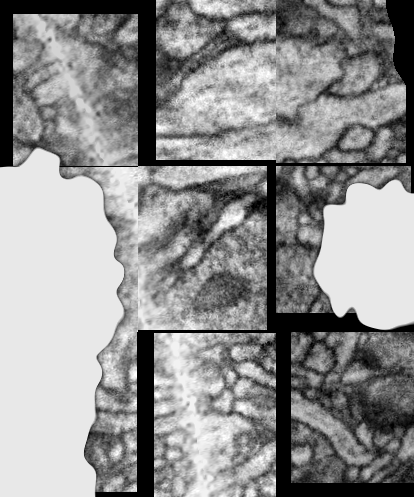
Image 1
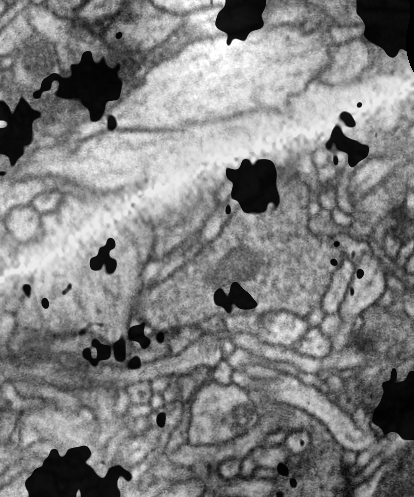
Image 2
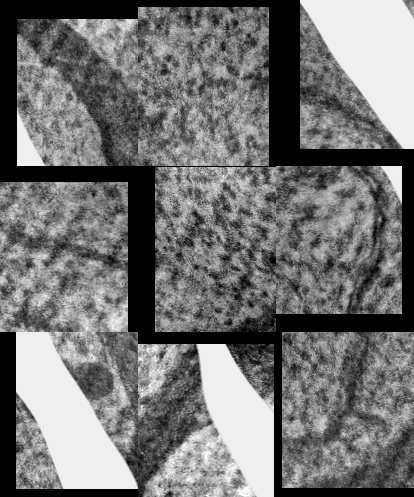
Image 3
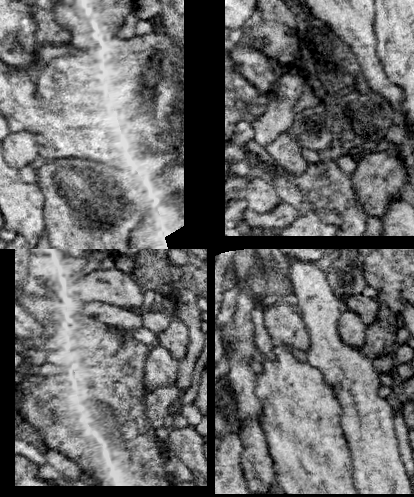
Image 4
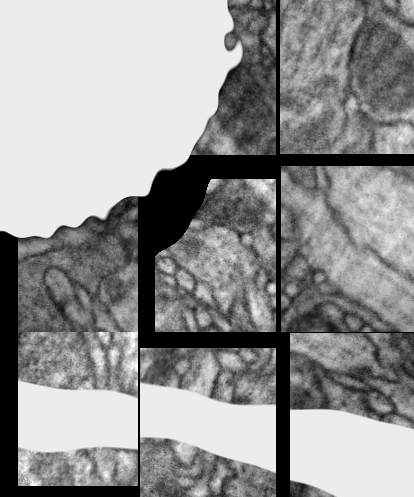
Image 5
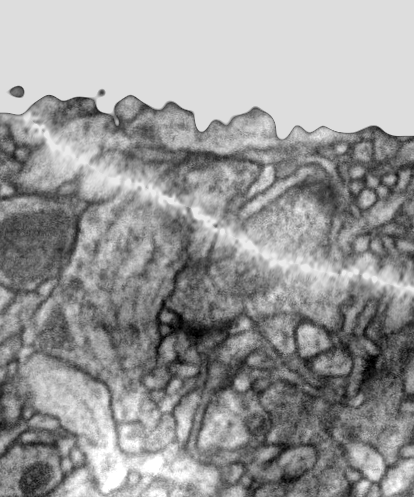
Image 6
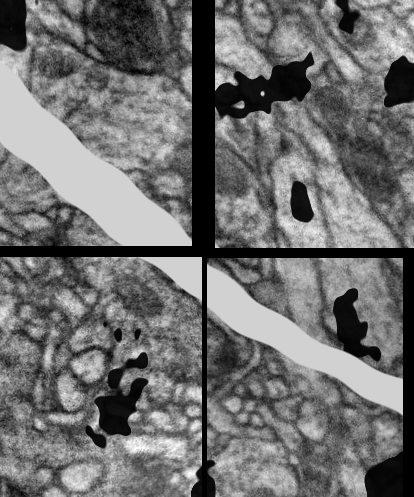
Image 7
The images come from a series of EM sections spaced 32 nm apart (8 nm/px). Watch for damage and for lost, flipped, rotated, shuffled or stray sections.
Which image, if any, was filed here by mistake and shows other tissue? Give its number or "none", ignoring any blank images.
3

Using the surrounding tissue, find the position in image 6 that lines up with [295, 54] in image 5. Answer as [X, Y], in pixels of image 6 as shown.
[119, 279]

